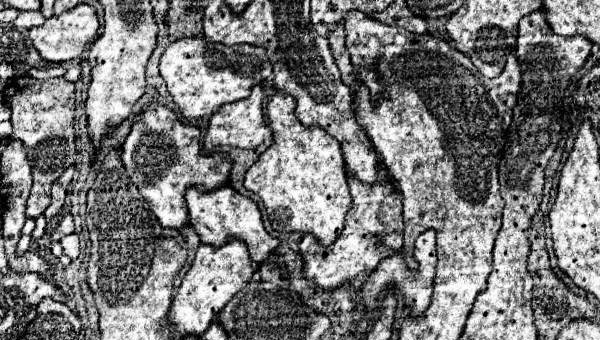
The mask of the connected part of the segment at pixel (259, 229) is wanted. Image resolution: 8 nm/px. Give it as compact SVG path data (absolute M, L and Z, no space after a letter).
M230 186L204 194L198 192L196 188L190 188L190 192L186 192L186 204L190 212L190 226L196 230L196 234L204 244L224 246L230 240L242 240L248 246L250 260L254 262L254 266L260 266L278 248L278 240L272 238L262 226L262 216L256 202L252 202L246 196L240 196Z

